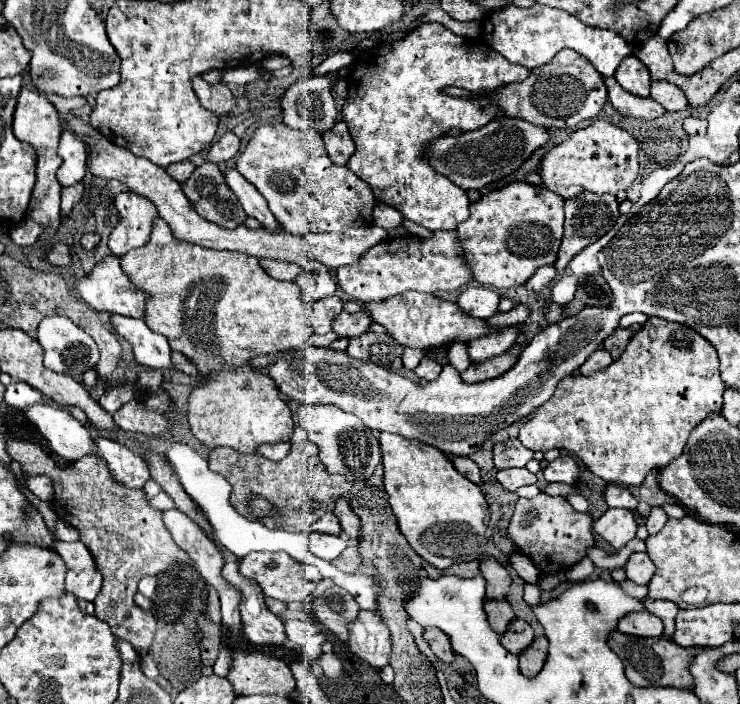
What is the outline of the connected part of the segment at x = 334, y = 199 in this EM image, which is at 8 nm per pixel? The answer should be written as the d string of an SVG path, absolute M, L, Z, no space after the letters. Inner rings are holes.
M265 124L259 126L237 158L237 170L259 190L259 194L267 200L269 210L281 224L281 228L293 236L303 236L311 232L345 232L353 226L369 226L373 224L373 206L375 196L369 186L359 180L347 166L335 166L325 150L319 132L313 130L293 130L285 124Z

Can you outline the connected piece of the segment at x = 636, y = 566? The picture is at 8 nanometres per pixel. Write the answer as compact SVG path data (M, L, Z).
M643 552L639 554L633 554L629 558L629 564L625 564L625 572L627 572L627 578L635 584L649 584L649 580L653 578L655 574L655 568L653 568L653 562L649 560L649 556Z

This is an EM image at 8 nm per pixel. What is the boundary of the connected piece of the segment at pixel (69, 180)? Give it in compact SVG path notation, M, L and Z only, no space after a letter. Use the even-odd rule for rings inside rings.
M63 130L61 142L59 142L59 156L63 158L63 164L57 170L59 184L61 186L77 184L87 172L85 144L81 144L81 140L75 134L71 134L69 130Z

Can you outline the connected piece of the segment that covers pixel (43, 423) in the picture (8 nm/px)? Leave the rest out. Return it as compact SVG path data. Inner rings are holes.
M33 406L25 410L27 418L47 438L51 448L65 460L79 460L89 454L97 454L91 430L75 420L67 410L49 406Z

